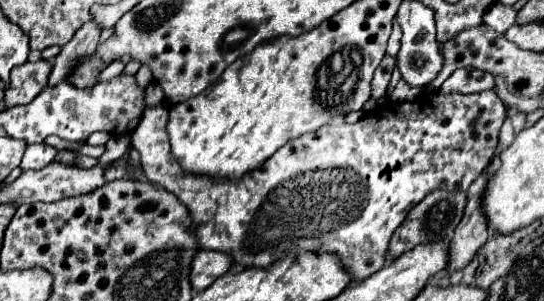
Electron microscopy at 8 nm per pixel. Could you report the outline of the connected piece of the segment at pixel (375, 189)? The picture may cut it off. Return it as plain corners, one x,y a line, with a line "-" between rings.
434,91
428,97
422,95
414,101
378,105
354,125
336,121
286,143
270,157
270,161
264,161
240,181
182,175
180,167
170,155
168,137
164,131
166,117
166,103
148,107
140,125
132,133
132,147
142,155
142,169
148,181
166,187
166,191
172,191
188,207
198,249
226,251
234,265
242,269
266,269
270,263
276,263
290,251
332,253
338,255
340,263
350,275
350,285
354,285
382,269
388,241
394,229
406,217
406,211
440,187
452,193
466,191
470,183
484,171
484,167
490,165
498,145
500,127
506,119
506,107
494,91
472,95
444,95

